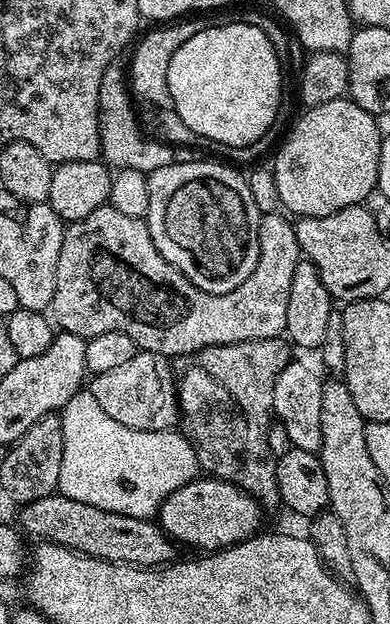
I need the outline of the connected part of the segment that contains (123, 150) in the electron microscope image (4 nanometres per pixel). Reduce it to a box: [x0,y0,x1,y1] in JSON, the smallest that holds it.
[99,58,199,173]

